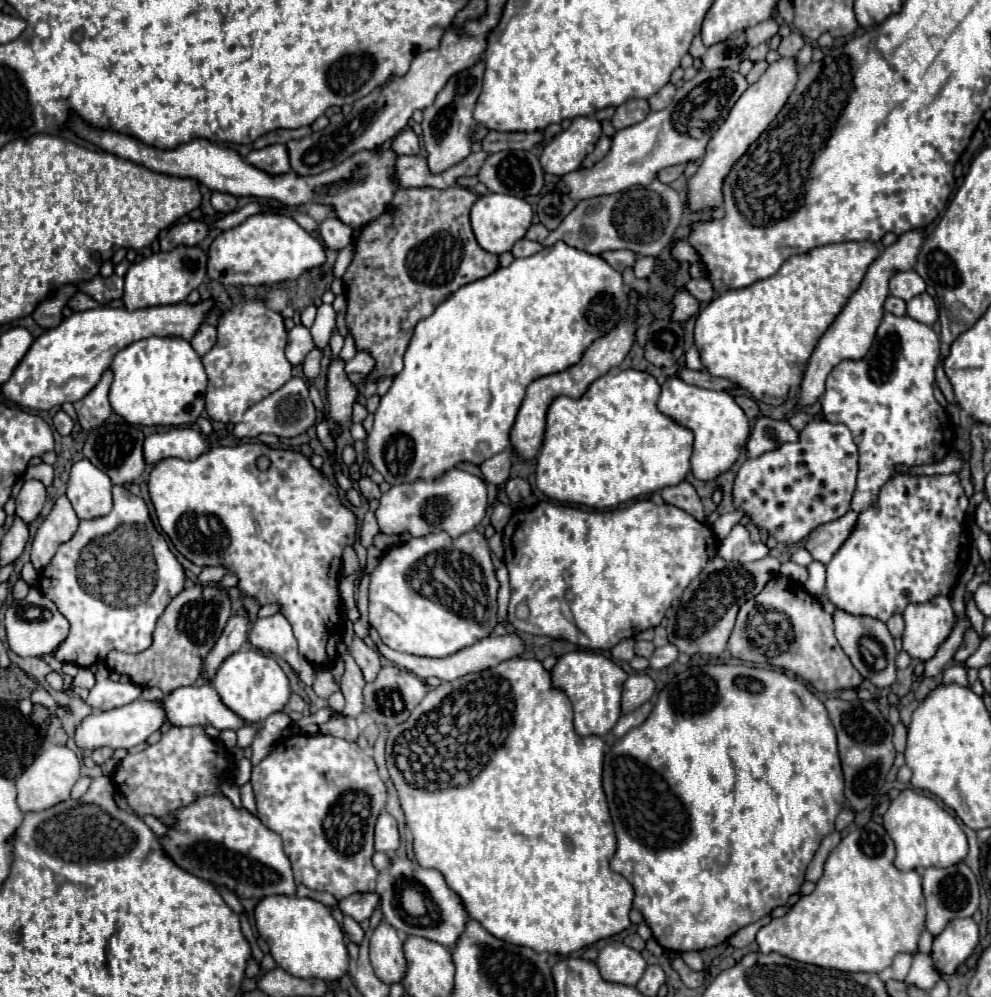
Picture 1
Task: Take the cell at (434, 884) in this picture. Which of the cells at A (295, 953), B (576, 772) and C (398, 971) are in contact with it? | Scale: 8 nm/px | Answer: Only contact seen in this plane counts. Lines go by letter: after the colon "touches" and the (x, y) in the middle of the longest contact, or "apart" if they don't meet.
A: apart
B: touches (445, 882)
C: touches (392, 926)

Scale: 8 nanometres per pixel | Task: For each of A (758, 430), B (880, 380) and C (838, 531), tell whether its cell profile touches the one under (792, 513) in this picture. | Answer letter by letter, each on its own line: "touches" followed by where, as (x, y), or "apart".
A: touches (775, 447)
B: touches (857, 450)
C: touches (825, 523)

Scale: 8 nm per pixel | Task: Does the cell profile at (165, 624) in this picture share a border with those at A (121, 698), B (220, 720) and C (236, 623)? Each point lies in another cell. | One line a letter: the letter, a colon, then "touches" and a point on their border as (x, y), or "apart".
A: touches (133, 682)
B: touches (170, 690)
C: touches (213, 646)

